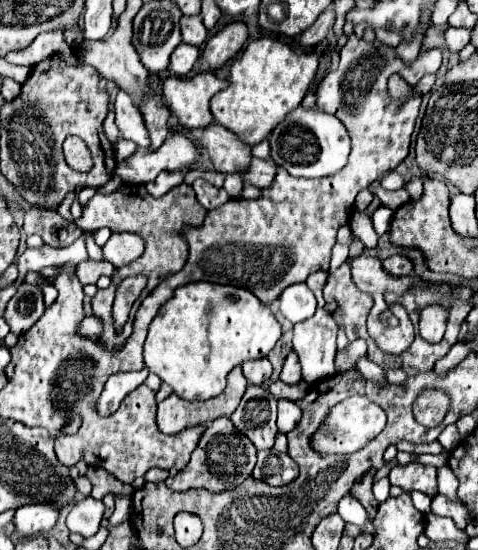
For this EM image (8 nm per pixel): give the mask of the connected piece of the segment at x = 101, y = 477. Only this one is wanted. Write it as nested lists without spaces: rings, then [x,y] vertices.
[[[89,466],[89,470],[87,470],[87,474],[85,474],[89,480],[91,480],[91,484],[93,484],[93,490],[91,490],[91,498],[95,498],[95,500],[103,500],[103,496],[105,494],[109,494],[109,492],[115,492],[117,490],[117,494],[131,494],[133,492],[133,488],[127,484],[123,484],[123,482],[117,482],[111,474],[105,474],[103,472],[103,468],[97,468],[97,466]]]

